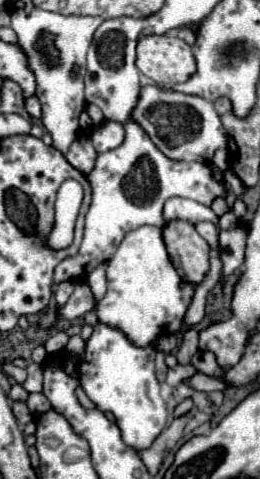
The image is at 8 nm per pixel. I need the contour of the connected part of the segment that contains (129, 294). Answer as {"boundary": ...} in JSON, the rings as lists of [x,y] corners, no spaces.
{"boundary":[[[140,226],[126,234],[114,258],[108,262],[106,280],[108,292],[96,306],[98,322],[120,328],[120,332],[140,348],[154,344],[162,332],[176,334],[182,328],[184,314],[196,290],[194,284],[186,284],[178,278],[166,254],[162,230],[156,226]]]}

